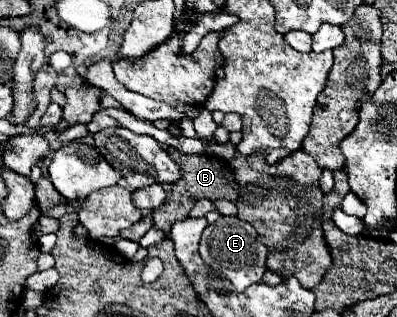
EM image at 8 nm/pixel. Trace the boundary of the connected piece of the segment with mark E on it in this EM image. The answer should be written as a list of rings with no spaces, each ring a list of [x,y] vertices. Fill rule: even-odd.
[[[235,215],[233,217],[221,217],[217,223],[209,225],[203,231],[201,257],[209,263],[209,267],[213,267],[221,275],[225,275],[233,283],[237,293],[243,293],[253,283],[261,283],[261,277],[267,271],[267,267],[265,267],[267,247],[259,243],[253,227],[249,223],[237,219]]]

